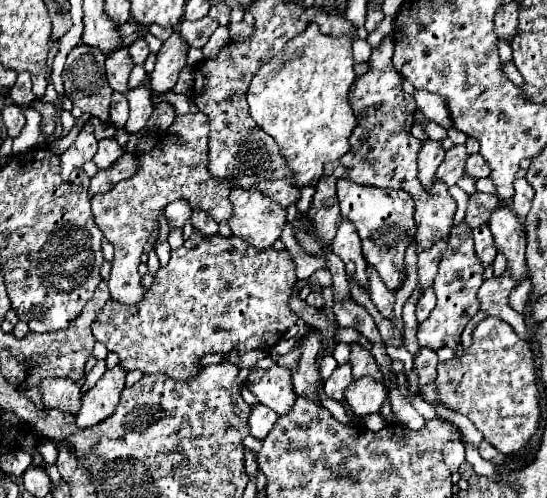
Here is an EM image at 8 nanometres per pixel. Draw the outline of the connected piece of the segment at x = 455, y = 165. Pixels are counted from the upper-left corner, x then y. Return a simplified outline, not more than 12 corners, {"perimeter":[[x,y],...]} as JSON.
{"perimeter":[[465,144],[445,152],[437,180],[455,186],[465,174]]}

